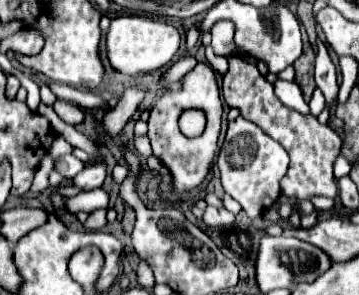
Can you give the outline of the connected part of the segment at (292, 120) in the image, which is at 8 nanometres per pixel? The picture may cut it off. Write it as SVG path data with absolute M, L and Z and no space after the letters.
M230 57L230 69L224 75L222 93L228 107L238 107L242 117L248 117L260 129L264 129L272 139L276 139L290 155L290 167L284 179L280 181L280 189L284 195L294 197L298 201L310 201L312 197L336 197L338 185L332 175L332 163L340 153L342 141L332 133L328 125L320 125L312 115L300 115L294 109L282 105L274 95L274 85L266 81L264 75L254 65L244 65L244 61Z

